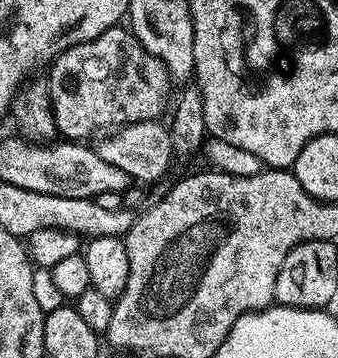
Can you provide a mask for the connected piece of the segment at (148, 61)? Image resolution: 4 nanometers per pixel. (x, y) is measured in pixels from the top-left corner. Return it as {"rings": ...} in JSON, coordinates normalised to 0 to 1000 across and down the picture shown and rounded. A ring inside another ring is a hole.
{"rings":[[[373,73],[322,78],[260,117],[189,140],[142,198],[160,338],[172,369],[207,397],[254,397],[263,380],[290,385],[385,346],[467,335],[509,279],[509,215],[491,176],[438,151]]]}

